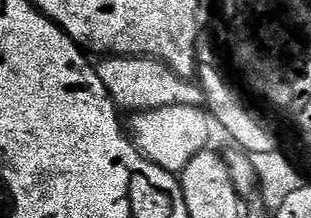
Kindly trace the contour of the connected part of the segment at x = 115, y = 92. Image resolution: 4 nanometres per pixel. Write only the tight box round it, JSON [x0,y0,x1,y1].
[95,55,207,114]

